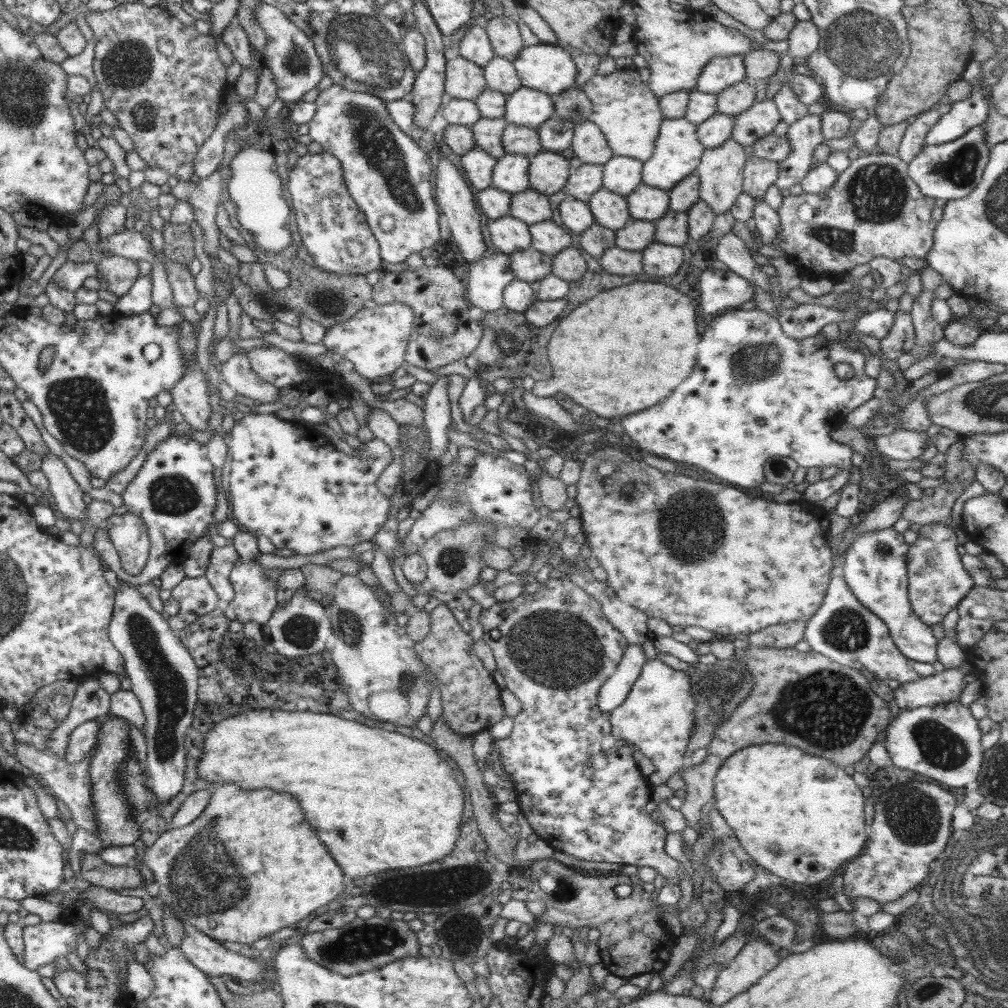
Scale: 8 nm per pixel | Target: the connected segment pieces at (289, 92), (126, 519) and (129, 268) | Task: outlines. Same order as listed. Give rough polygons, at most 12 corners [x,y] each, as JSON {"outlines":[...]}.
{"outlines":[[[262,3],[265,66],[277,96],[300,101],[325,75],[314,43]],[[130,512],[112,515],[105,530],[126,572],[149,559],[145,522]],[[102,258],[97,270],[119,298],[140,275],[134,260]]]}

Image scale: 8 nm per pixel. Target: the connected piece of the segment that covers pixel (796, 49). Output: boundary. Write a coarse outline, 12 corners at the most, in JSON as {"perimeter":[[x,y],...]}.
{"perimeter":[[798,21],[788,35],[787,53],[803,61],[820,46],[812,21]]}

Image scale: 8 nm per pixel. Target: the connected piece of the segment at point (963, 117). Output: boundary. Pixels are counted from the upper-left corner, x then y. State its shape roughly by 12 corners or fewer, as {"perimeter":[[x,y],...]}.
{"perimeter":[[980,62],[963,74],[971,95],[928,131],[924,145],[952,142],[988,118],[991,88],[982,90]]}

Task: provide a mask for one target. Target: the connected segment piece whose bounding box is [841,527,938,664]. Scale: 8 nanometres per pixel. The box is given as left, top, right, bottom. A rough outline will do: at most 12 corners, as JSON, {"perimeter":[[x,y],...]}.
{"perimeter":[[892,527],[842,550],[843,577],[906,658],[937,660],[911,607],[909,545]]}

